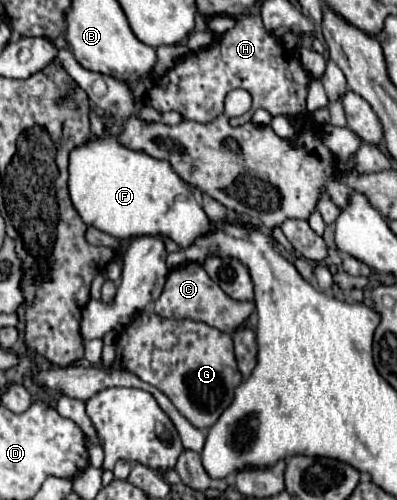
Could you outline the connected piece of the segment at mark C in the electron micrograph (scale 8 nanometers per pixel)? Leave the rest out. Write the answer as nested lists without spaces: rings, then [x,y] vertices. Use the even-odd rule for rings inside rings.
[[[188,264],[184,268],[176,268],[168,274],[162,298],[154,302],[154,312],[162,318],[188,318],[194,322],[204,322],[212,328],[232,334],[252,312],[252,302],[234,302],[230,296],[222,292],[222,288],[210,280],[200,264]]]

